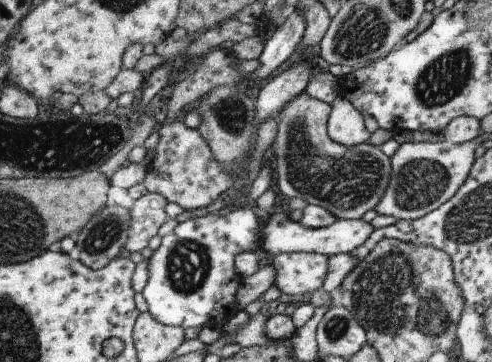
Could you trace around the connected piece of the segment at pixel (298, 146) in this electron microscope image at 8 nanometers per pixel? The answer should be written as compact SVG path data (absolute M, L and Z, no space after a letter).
M302 91L289 98L287 104L275 114L276 134L270 146L273 151L273 168L276 171L276 192L280 199L305 200L308 205L318 205L330 211L338 219L359 219L366 211L373 210L382 193L386 190L391 166L380 146L360 143L354 147L345 147L332 142L325 131L325 122L330 105Z

